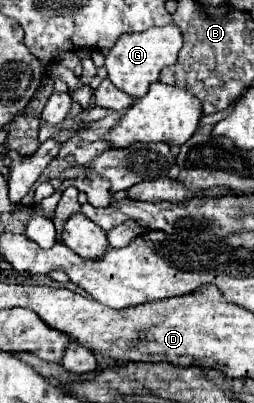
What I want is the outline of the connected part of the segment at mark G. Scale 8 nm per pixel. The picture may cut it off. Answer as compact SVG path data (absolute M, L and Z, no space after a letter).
M174 24L162 28L150 28L140 34L124 34L118 38L116 46L106 56L108 78L112 84L134 98L142 98L148 92L148 86L158 80L158 74L164 66L176 64L178 52L182 48L182 34L180 28Z

